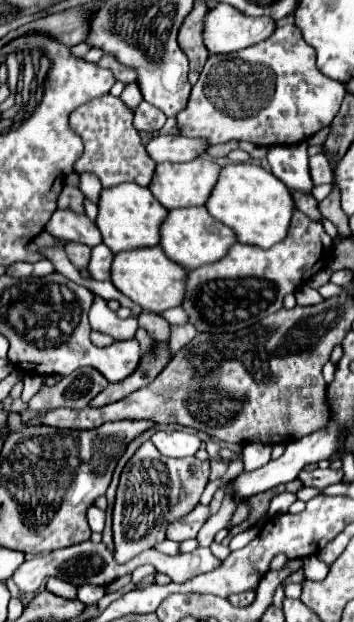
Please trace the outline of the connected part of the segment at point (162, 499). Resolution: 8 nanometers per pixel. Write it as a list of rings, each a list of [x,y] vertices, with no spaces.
[[[146,441],[124,465],[120,475],[120,485],[116,491],[116,503],[112,513],[114,547],[118,549],[116,561],[126,563],[144,549],[154,547],[164,539],[168,523],[180,519],[198,505],[198,499],[208,483],[210,463],[198,461],[196,457],[170,459],[156,451],[156,447]]]

